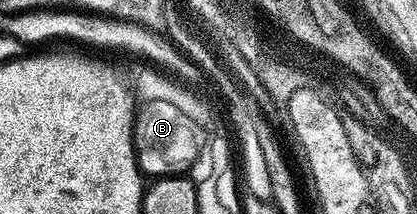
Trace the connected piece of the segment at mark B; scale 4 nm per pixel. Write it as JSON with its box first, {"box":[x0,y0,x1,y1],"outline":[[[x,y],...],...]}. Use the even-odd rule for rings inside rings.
{"box":[133,100,207,177],"outline":[[[150,100],[142,103],[136,109],[133,122],[133,146],[137,149],[137,167],[142,173],[154,172],[154,177],[175,176],[190,171],[190,165],[196,160],[207,141],[206,135],[201,135],[202,125],[193,121],[176,106],[163,100]]]}

